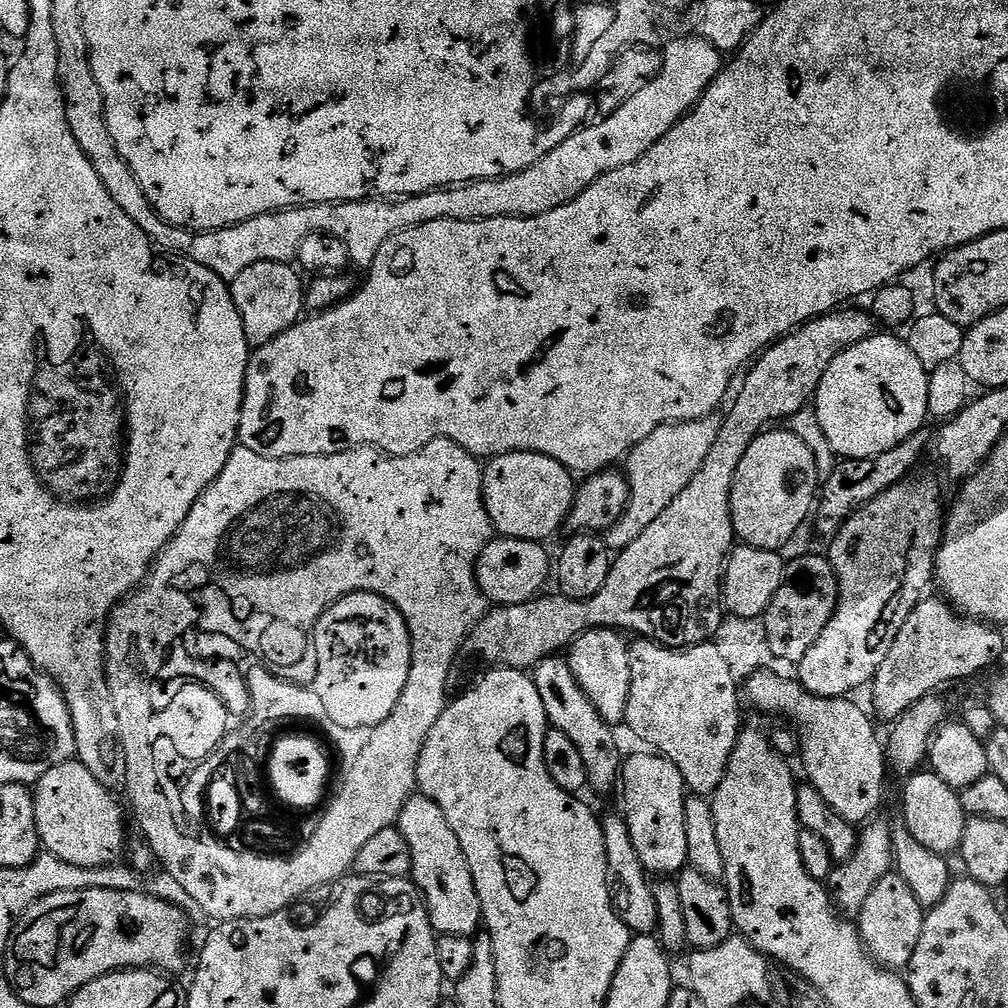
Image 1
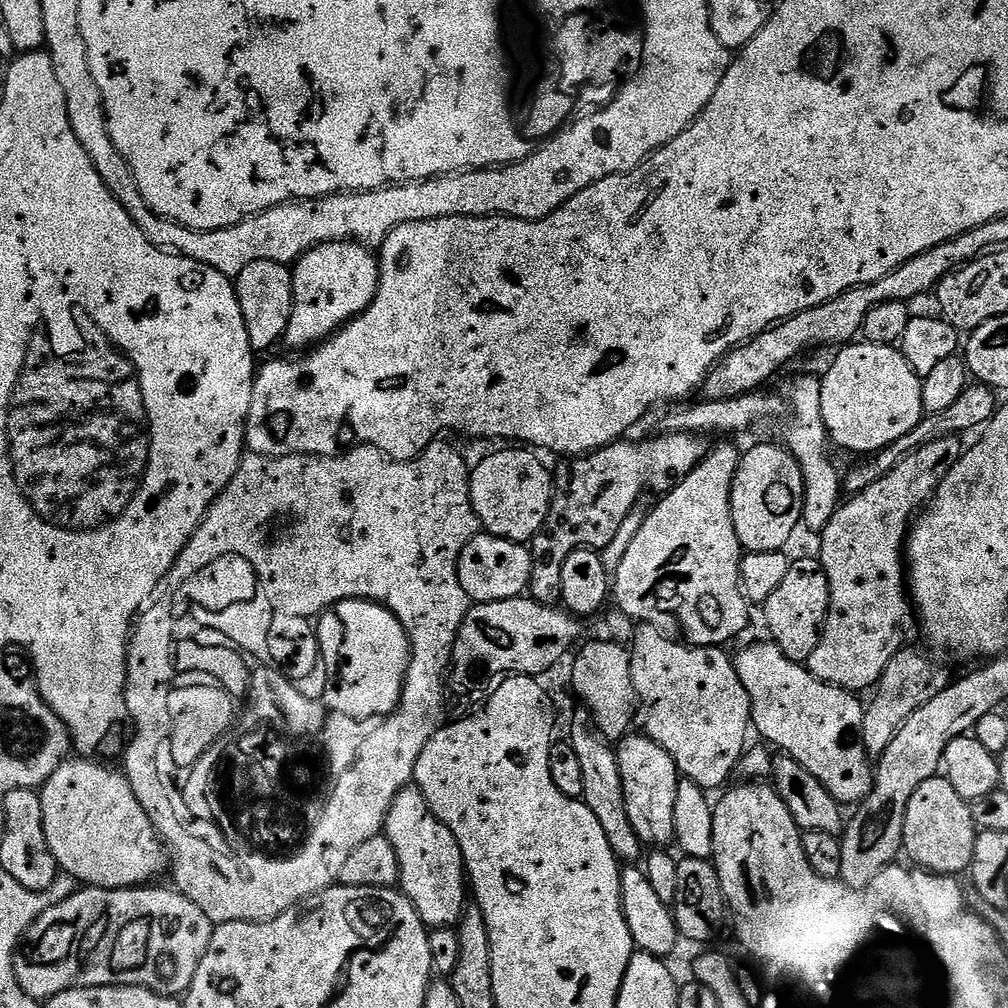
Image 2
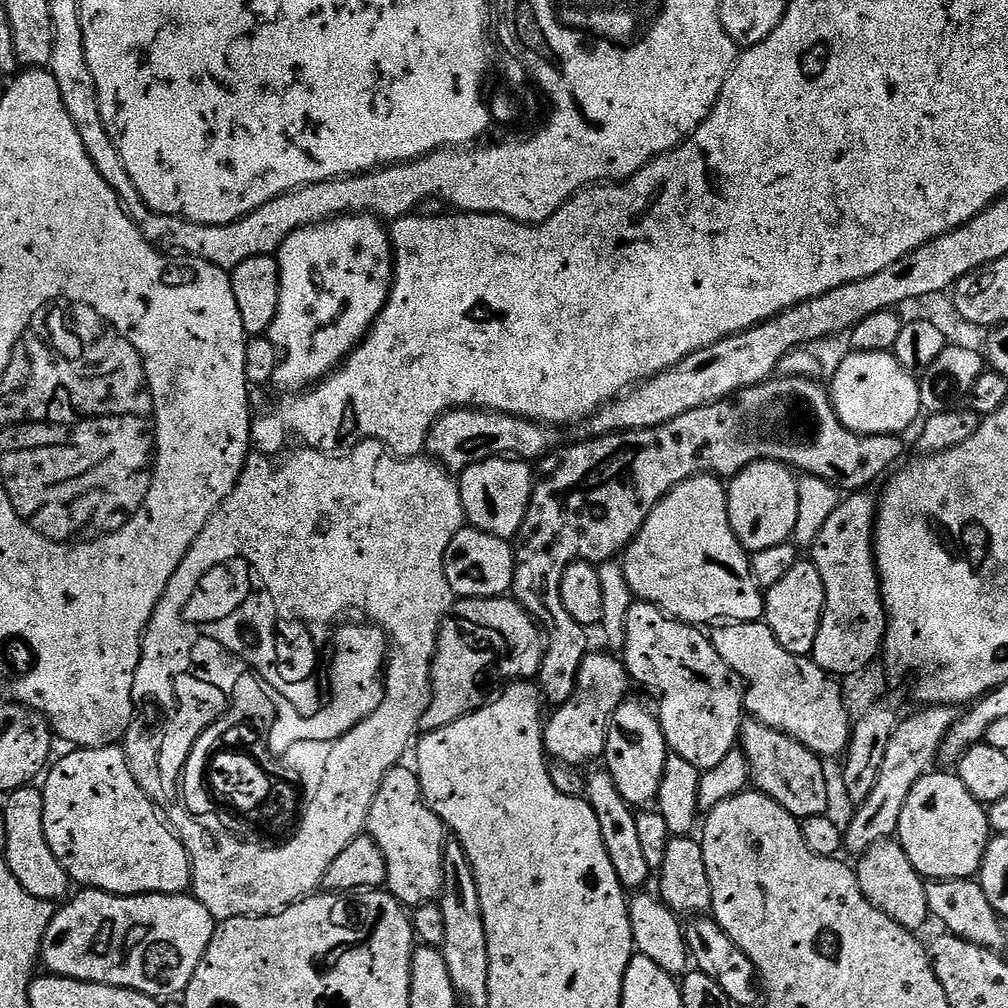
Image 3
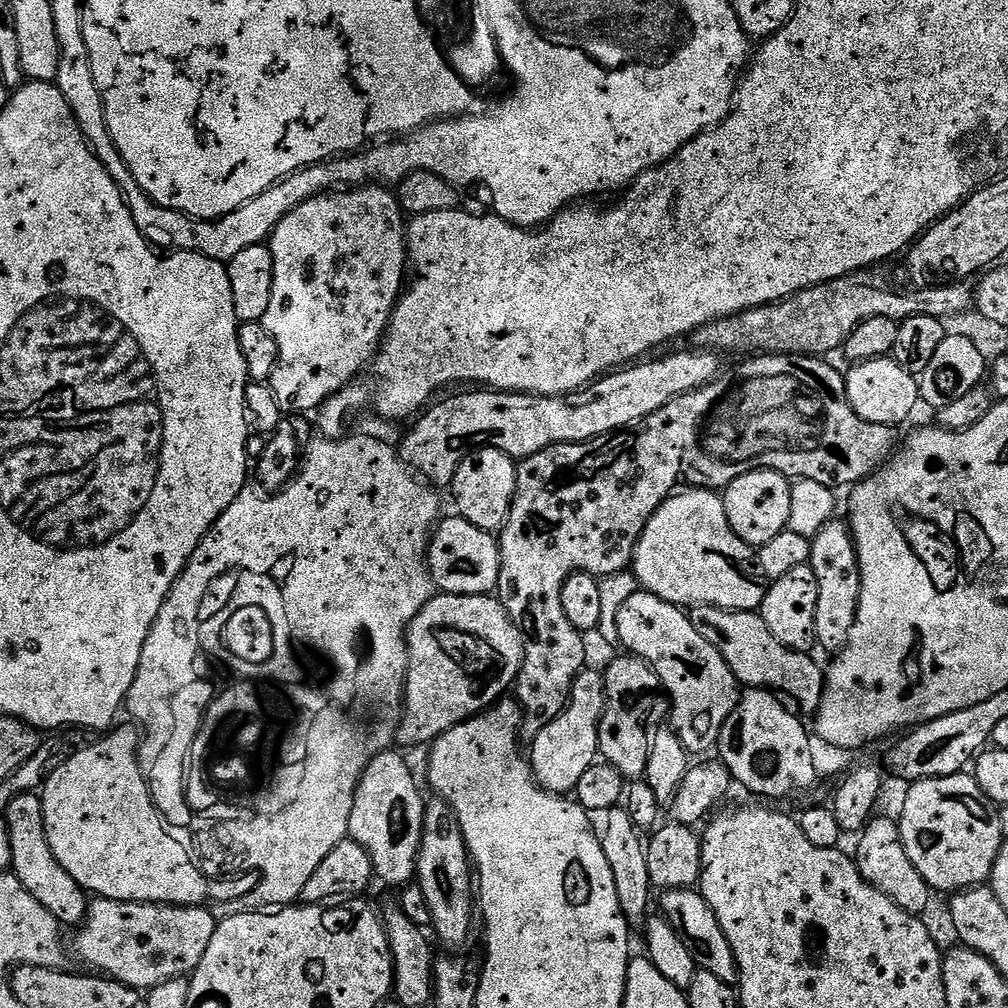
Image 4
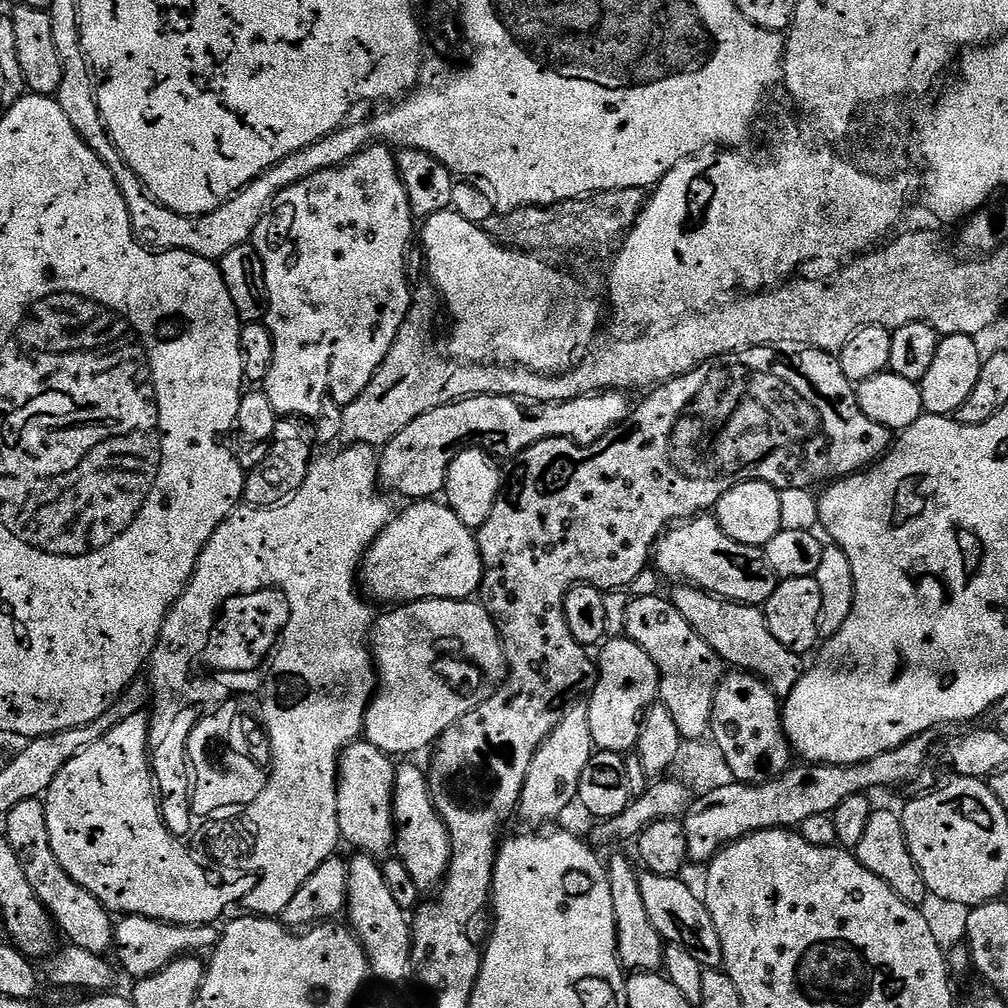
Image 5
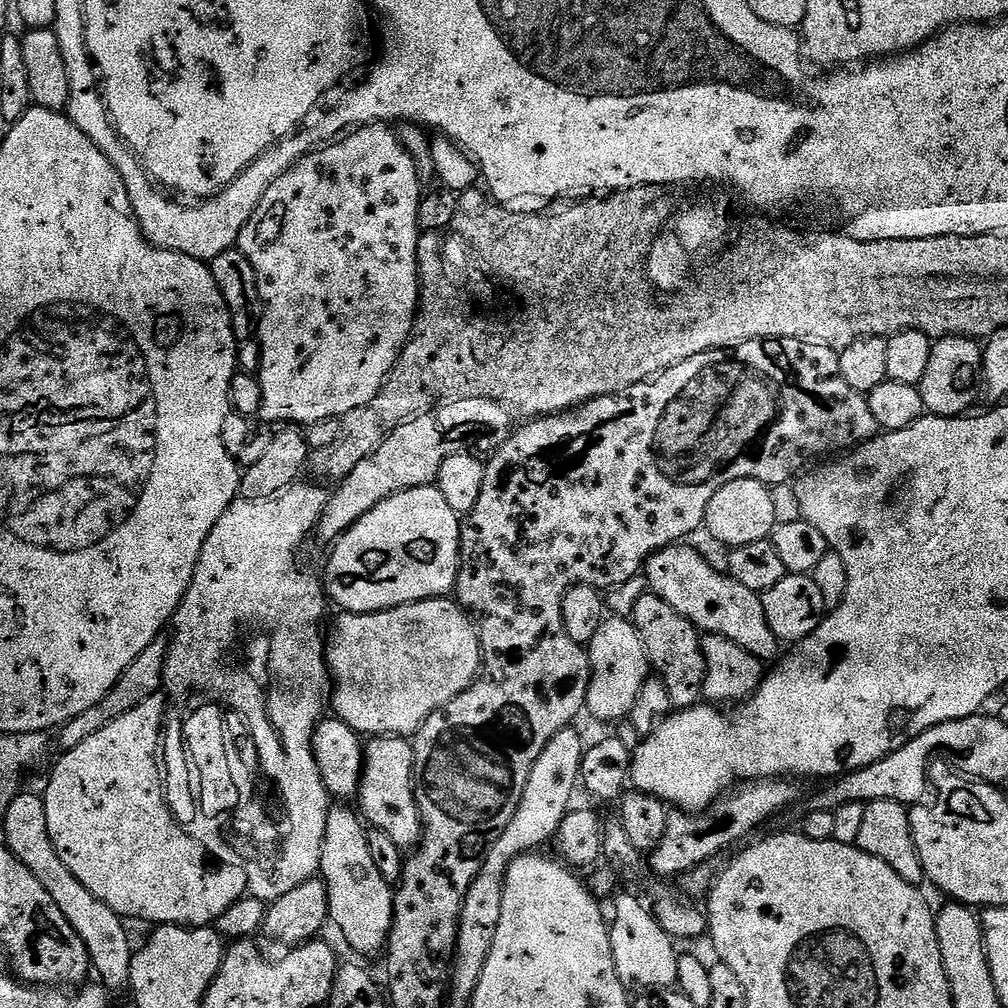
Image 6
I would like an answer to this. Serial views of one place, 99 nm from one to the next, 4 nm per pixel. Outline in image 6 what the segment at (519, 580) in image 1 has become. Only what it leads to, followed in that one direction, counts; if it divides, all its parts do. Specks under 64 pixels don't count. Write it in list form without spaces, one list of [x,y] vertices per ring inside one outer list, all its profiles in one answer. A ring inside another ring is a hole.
[[[411,488],[394,494],[370,514],[358,518],[354,526],[335,541],[328,560],[328,570],[322,574],[322,583],[329,601],[332,600],[348,614],[384,612],[403,604],[413,604],[419,600],[438,600],[447,597],[456,587],[460,573],[460,526],[461,517],[450,510],[450,502],[442,498],[439,488]]]

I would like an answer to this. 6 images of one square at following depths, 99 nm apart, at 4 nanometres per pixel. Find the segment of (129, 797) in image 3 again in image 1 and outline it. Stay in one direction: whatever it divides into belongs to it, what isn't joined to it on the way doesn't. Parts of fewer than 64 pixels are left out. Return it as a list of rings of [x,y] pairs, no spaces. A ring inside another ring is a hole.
[[[79,759],[54,766],[35,785],[34,795],[40,842],[51,855],[77,870],[112,866],[125,855],[124,812],[112,797],[115,795],[103,788]]]

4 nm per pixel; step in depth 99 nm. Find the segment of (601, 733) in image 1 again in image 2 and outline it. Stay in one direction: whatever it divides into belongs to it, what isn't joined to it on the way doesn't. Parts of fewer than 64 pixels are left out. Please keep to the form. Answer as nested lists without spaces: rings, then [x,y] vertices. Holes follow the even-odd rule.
[[[584,724],[573,726],[570,743],[574,753],[578,754],[579,765],[582,766],[584,805],[594,810],[594,818],[602,822],[602,830],[606,830],[610,850],[614,850],[617,860],[621,862],[639,861],[642,856],[642,853],[640,854],[642,845],[638,834],[634,834],[634,826],[630,826],[630,814],[626,814],[626,798],[622,794],[622,774],[618,770],[616,748],[605,736],[600,735],[595,727],[587,728]],[[638,858],[639,860],[636,860]]]

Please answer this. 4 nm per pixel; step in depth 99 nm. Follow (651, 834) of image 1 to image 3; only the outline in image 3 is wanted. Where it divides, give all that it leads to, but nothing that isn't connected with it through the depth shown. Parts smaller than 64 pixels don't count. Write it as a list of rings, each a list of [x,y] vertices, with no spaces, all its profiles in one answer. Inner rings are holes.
[[[631,698],[621,700],[608,724],[602,764],[614,778],[614,786],[618,786],[618,794],[622,794],[626,803],[648,806],[655,801],[669,754],[670,749],[657,713],[653,709],[651,712],[650,709],[643,708],[638,701]]]

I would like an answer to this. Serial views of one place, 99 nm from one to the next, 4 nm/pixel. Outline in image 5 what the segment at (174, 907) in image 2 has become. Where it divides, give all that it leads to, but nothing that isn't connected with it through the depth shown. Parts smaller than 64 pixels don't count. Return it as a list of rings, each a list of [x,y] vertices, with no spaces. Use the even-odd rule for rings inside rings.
[[[145,916],[123,917],[115,925],[116,938],[114,946],[123,966],[133,975],[134,978],[143,978],[151,973],[156,973],[164,968],[178,956],[187,955],[190,951],[200,950],[196,948],[210,948],[219,940],[219,933],[211,925],[175,925],[167,924],[161,920],[148,919]]]

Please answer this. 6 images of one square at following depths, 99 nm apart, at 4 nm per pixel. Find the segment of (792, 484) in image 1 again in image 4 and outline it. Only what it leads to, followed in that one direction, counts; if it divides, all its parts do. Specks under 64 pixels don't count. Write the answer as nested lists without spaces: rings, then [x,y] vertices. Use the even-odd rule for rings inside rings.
[[[758,470],[750,474],[742,474],[740,478],[734,478],[734,482],[730,482],[722,492],[726,518],[730,518],[730,526],[734,534],[738,534],[742,542],[759,546],[770,542],[770,538],[785,531],[790,518],[791,489],[789,477],[770,470]]]

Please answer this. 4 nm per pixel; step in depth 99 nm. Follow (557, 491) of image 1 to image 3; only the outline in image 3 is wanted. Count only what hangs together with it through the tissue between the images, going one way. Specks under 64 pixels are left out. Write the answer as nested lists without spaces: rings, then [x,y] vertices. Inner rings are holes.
[[[497,458],[472,464],[459,473],[458,483],[464,519],[479,532],[511,541],[518,534],[526,518],[528,503],[532,497],[534,468],[519,458]]]

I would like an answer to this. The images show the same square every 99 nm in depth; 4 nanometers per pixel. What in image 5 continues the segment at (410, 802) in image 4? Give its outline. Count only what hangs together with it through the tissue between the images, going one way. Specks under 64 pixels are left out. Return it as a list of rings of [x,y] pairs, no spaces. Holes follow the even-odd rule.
[[[353,742],[340,753],[336,774],[338,830],[341,841],[353,844],[357,853],[384,858],[393,851],[398,827],[392,812],[396,770],[393,757],[367,742]]]

